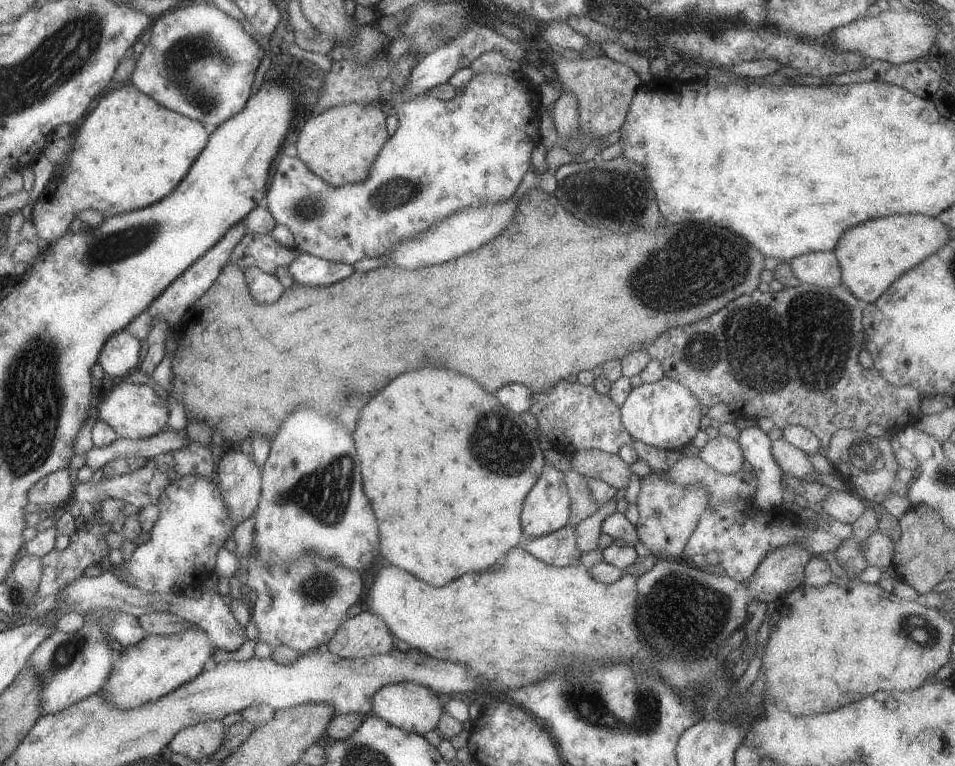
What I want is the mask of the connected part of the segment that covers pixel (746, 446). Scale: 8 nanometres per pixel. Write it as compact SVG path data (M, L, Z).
M757 425L739 431L736 440L744 459L751 464L755 474L755 494L752 507L757 512L767 512L771 508L783 507L781 496L781 476L783 472L771 454L771 444L767 434Z

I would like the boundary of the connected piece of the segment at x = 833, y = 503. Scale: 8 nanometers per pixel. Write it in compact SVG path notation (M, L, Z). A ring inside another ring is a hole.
M831 489L821 503L822 513L834 518L841 524L852 525L859 516L863 516L868 504L854 492L846 493Z

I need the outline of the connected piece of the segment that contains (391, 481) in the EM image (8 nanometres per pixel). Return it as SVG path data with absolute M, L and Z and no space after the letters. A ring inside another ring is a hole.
M423 368L423 370L413 370L407 374L397 376L393 382L389 382L379 394L375 394L365 408L361 410L361 418L357 420L357 428L353 432L357 456L359 456L359 472L363 478L363 490L365 496L371 502L371 508L377 518L379 526L379 540L381 540L381 561L383 563L403 569L415 578L433 585L434 587L445 586L447 582L459 578L465 572L480 573L489 570L497 564L499 559L503 559L509 550L521 544L525 538L520 526L520 510L523 500L534 482L537 482L538 474L543 468L544 459L542 450L538 443L535 431L527 427L521 416L508 411L499 401L485 390L481 390L471 378L461 376L453 370L443 370L443 368ZM391 430L391 438L385 442L379 436L387 436Z

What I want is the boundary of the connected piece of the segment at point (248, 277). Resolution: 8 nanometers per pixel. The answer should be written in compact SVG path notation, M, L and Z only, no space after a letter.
M255 267L242 269L248 292L260 305L271 304L283 294L283 285L273 273L266 273Z

